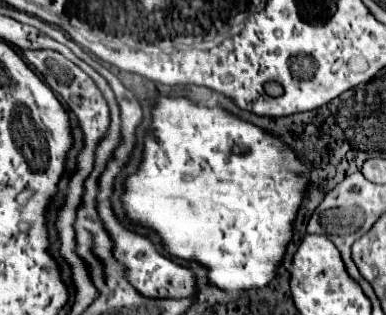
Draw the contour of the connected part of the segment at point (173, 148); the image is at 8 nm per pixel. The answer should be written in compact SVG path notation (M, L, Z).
M159 97L153 109L151 131L144 140L141 169L127 181L123 203L131 219L157 227L163 237L163 249L169 255L199 261L217 287L239 291L265 287L275 279L275 269L291 241L291 227L307 183L307 167L277 137L233 117L221 107L199 107L189 99Z

